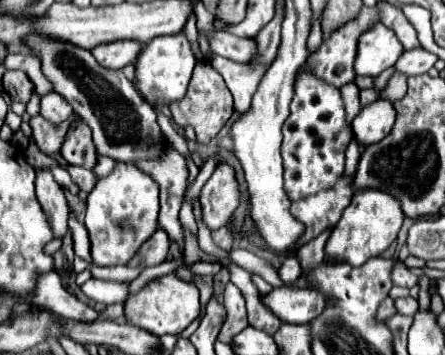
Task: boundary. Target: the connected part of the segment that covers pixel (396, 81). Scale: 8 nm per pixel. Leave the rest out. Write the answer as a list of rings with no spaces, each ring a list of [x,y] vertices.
[[[395,73],[395,75],[387,81],[387,87],[379,91],[379,95],[381,95],[383,99],[397,101],[397,99],[401,99],[401,97],[405,95],[405,91],[407,91],[407,75]]]

